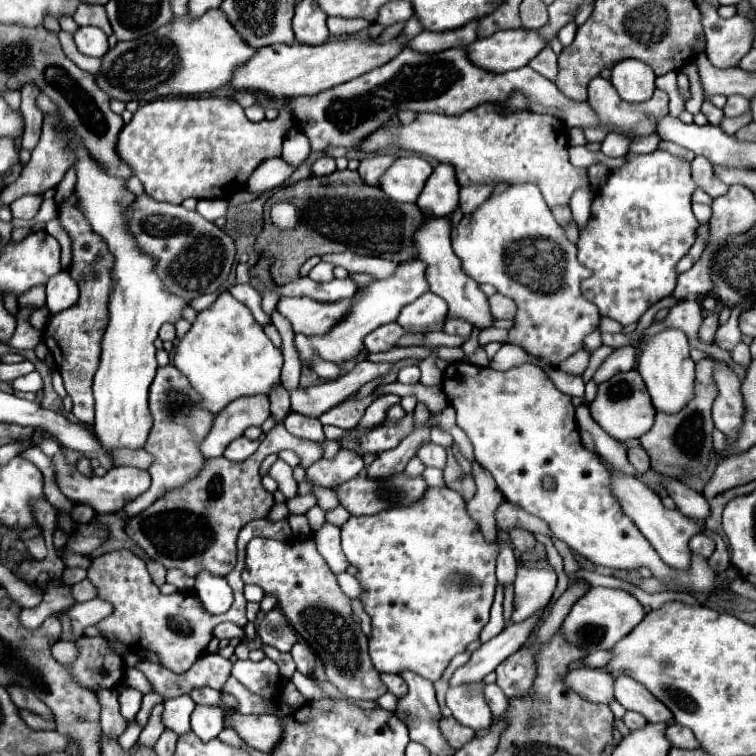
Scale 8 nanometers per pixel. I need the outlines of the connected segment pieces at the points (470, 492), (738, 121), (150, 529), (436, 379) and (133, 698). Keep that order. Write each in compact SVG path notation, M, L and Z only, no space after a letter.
M447 449L447 465L443 469L443 477L445 477L445 485L459 491L463 495L465 501L471 501L473 495L475 495L475 481L473 477L465 475L461 471L461 467L457 465L455 457L453 457L453 451Z
M747 113L747 115L743 115L743 117L737 118L729 118L724 116L721 123L719 123L719 127L727 133L727 135L733 135L739 127L743 127L743 125L747 125L751 121L751 113Z
M281 423L275 425L259 449L245 461L233 463L225 457L205 459L199 475L185 483L183 487L165 491L151 507L129 519L125 531L127 535L155 561L163 563L167 569L183 569L189 577L199 571L211 571L213 575L229 575L237 561L237 535L253 519L269 515L275 501L261 485L259 465L261 461L283 449L291 449L301 457L307 469L323 457L323 445L317 441L301 439L291 435Z
M435 350L421 361L419 368L421 371L420 382L425 386L439 385L443 379L443 373L435 366L437 354Z
M125 683L117 685L115 691L117 691L117 695L119 695L119 705L121 705L123 717L125 717L127 721L133 721L135 715L137 715L137 711L139 711L139 707L141 707L143 693L137 691L137 689L133 689L133 687L129 687L129 685L125 685Z

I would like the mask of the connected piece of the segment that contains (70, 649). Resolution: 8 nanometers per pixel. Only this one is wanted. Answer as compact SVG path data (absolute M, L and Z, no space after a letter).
M57 641L57 643L53 645L51 653L53 653L53 657L55 657L59 663L65 665L65 663L73 663L73 661L77 659L79 647L77 647L77 643L73 643L73 641Z

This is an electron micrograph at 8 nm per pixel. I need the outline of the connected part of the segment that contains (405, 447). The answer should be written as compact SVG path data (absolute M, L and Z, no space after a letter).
M417 403L415 407L415 419L417 419L417 427L413 433L409 433L395 449L383 451L377 455L377 459L367 467L367 477L369 479L387 479L391 475L397 475L405 469L407 461L417 453L417 447L421 443L431 441L429 439L429 429L425 427L429 417L429 411L423 403Z

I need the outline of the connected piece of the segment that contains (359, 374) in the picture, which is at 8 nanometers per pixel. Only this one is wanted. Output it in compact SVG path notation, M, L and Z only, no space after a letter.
M359 361L353 371L347 375L341 375L333 381L325 381L315 387L297 387L291 389L291 409L309 417L319 417L321 413L329 411L331 407L343 403L347 397L355 395L365 383L371 379L387 373L393 367L393 363L371 363L371 361Z

